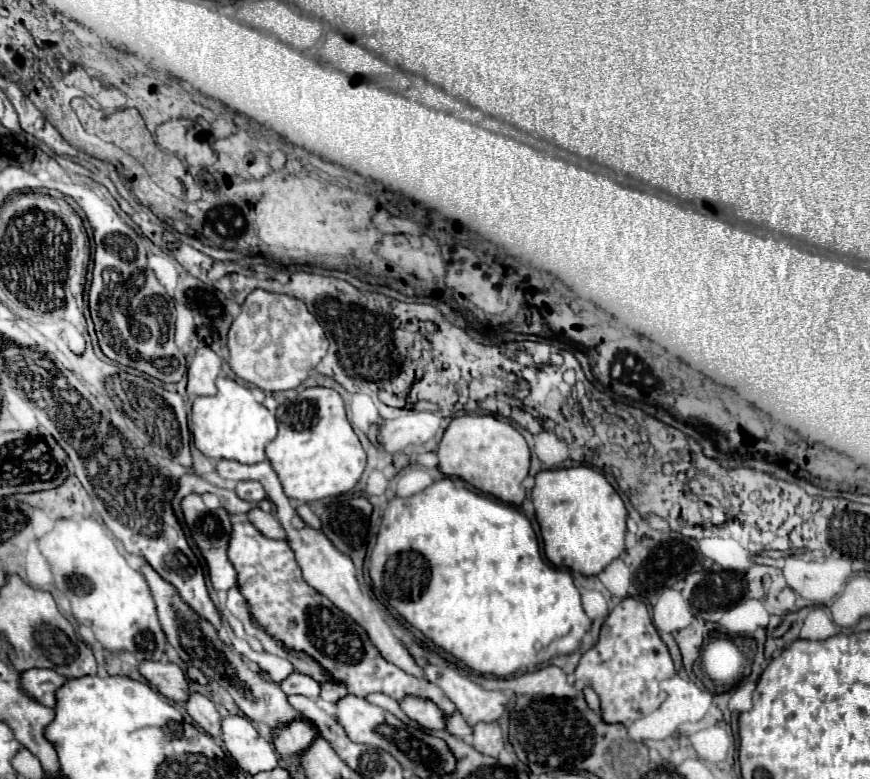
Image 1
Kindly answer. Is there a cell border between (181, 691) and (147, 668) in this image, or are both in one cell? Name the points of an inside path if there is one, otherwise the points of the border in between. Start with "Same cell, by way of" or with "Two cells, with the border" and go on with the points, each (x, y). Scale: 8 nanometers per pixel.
Same cell, by way of (177, 692), (172, 672)

